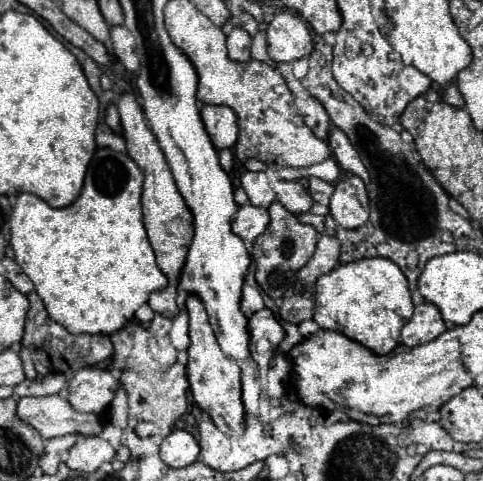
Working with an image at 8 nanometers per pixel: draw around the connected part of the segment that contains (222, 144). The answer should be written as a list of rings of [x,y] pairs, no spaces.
[[[202,104],[200,114],[202,114],[204,128],[218,150],[232,148],[236,144],[240,128],[238,128],[238,116],[232,108]]]

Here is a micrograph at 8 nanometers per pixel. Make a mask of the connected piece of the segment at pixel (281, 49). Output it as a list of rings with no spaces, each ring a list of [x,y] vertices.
[[[280,10],[278,14],[274,14],[272,22],[266,28],[266,40],[268,56],[278,64],[310,56],[310,52],[314,50],[314,40],[308,24],[288,10]]]

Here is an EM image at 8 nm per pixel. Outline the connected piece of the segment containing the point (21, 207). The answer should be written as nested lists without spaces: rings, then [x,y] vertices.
[[[98,148],[88,166],[82,192],[72,206],[54,208],[36,194],[18,194],[9,222],[10,245],[16,254],[14,260],[34,282],[38,296],[46,304],[48,316],[72,334],[112,334],[124,328],[134,312],[146,304],[148,296],[168,284],[166,276],[156,266],[154,250],[142,224],[142,182],[144,174],[128,154],[112,148]]]

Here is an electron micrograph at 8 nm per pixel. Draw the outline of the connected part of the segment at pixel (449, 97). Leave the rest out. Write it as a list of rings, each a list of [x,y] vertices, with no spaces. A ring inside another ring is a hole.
[[[450,84],[448,88],[446,88],[446,92],[444,92],[444,102],[448,102],[450,106],[456,106],[456,108],[464,108],[464,98],[462,98],[462,94],[458,92],[458,88],[456,88],[456,84]]]

